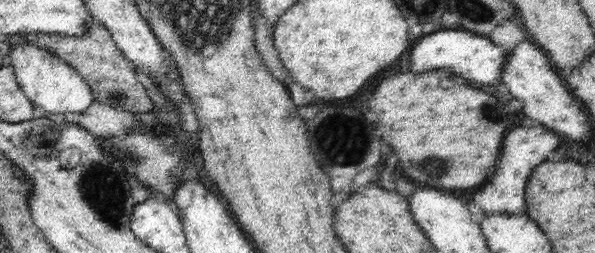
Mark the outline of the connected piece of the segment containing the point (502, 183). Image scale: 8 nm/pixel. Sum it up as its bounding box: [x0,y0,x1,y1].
[473,122,561,215]

